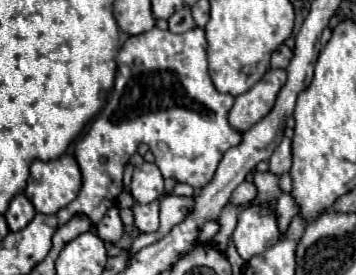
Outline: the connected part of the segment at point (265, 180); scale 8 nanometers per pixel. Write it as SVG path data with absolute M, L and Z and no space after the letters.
M266 171L266 173L256 173L256 175L254 175L254 185L258 187L258 197L256 197L252 203L268 201L270 207L274 207L274 205L276 205L276 199L280 197L278 177L272 175L270 171Z

